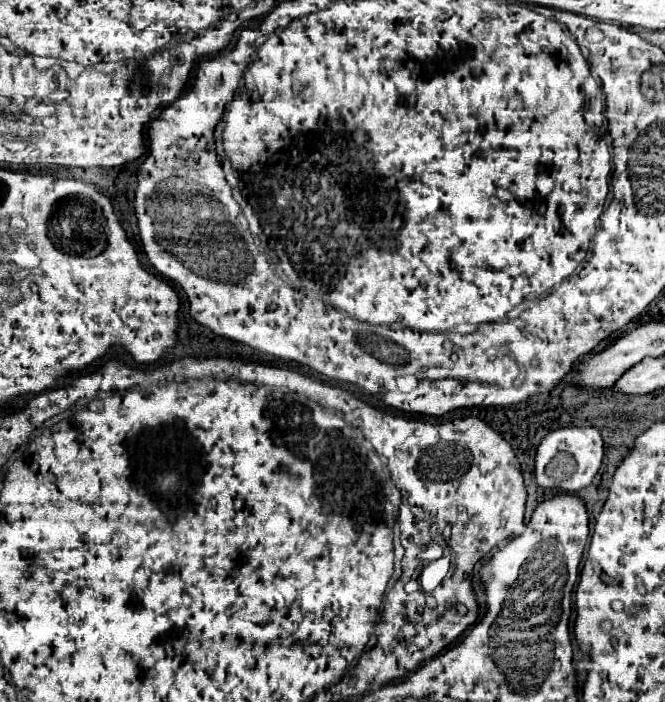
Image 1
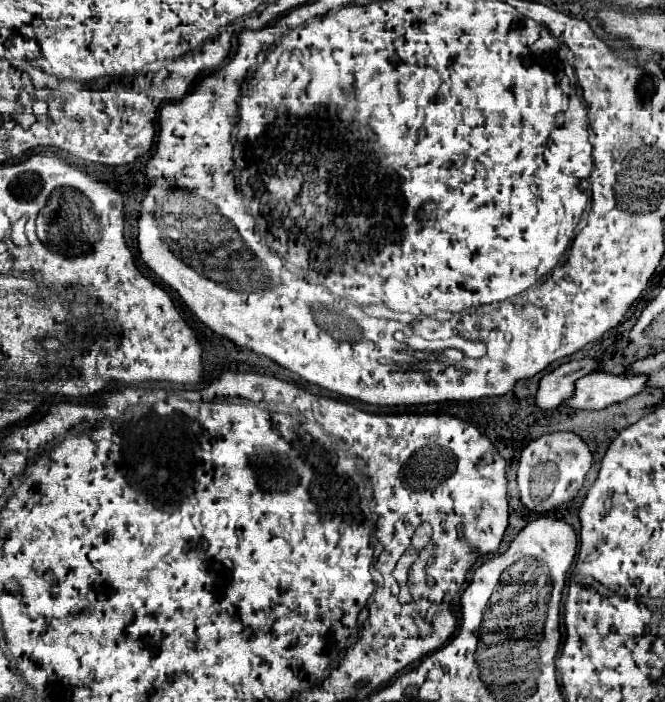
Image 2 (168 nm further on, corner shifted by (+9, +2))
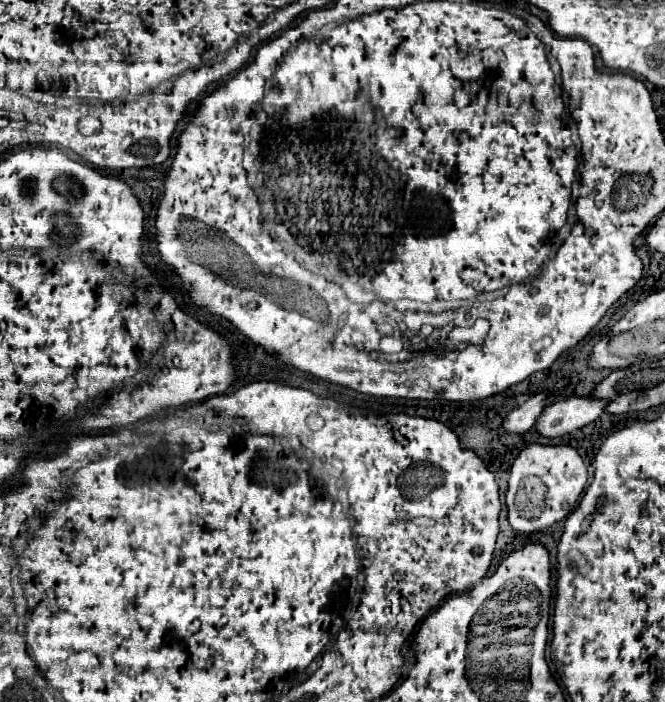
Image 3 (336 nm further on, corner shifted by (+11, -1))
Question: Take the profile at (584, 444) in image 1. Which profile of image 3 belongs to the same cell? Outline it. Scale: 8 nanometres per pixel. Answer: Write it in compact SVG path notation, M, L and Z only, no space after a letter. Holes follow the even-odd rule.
M528 444L510 468L506 508L508 522L520 534L534 534L568 518L588 484L588 468L568 444Z

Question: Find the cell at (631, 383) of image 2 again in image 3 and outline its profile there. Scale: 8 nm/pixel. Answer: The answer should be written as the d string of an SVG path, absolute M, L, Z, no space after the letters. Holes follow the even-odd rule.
M590 396L586 398L568 398L562 402L556 402L538 416L534 428L540 436L546 438L558 438L564 434L572 434L586 424L594 422L596 416L604 412L606 400L594 400Z

